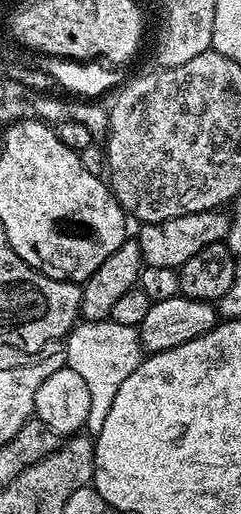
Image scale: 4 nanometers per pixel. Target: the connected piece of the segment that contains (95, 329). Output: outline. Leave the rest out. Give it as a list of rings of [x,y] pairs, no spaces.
[[[100,321],[98,323],[80,322],[71,328],[71,334],[66,336],[65,350],[67,352],[67,366],[71,367],[85,380],[85,385],[89,385],[89,417],[87,418],[86,430],[97,433],[101,425],[105,425],[105,417],[109,417],[109,405],[113,405],[113,397],[117,397],[117,389],[121,389],[121,381],[137,369],[137,365],[145,358],[145,348],[139,339],[139,332],[129,325],[117,325],[110,321]]]

